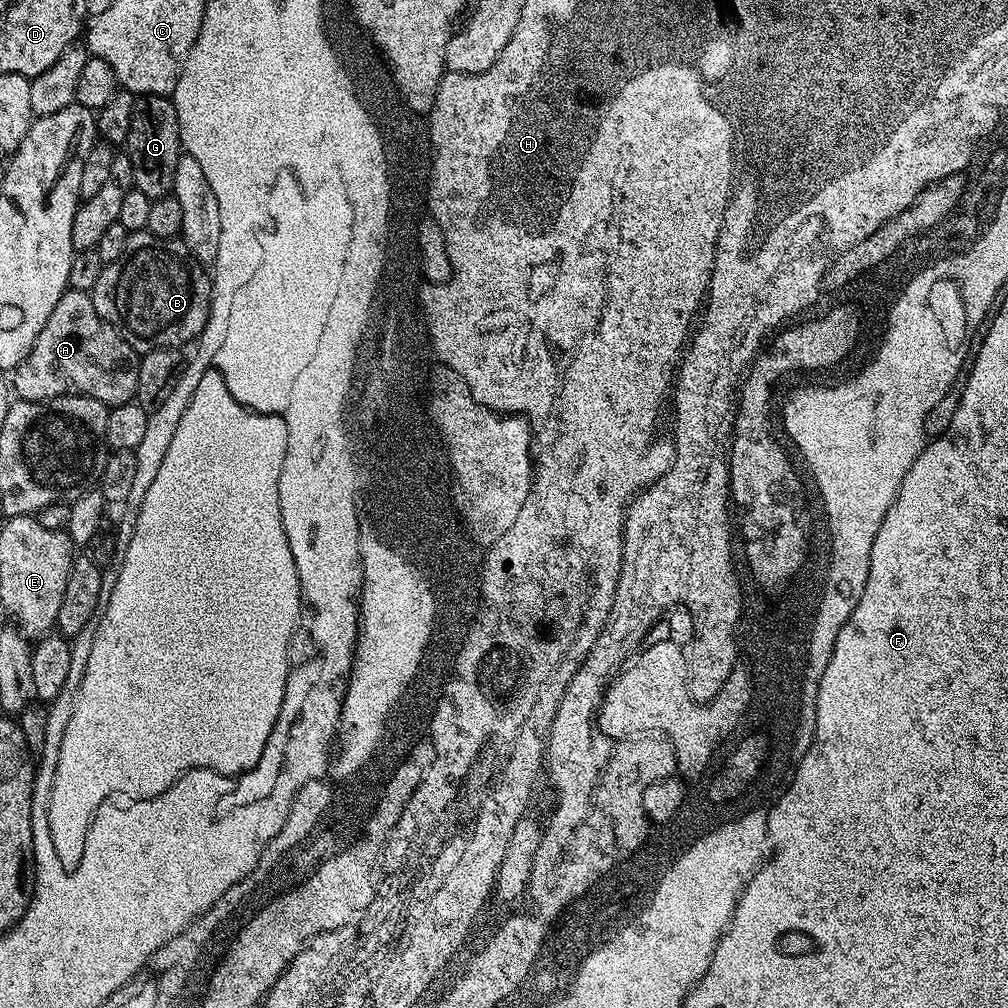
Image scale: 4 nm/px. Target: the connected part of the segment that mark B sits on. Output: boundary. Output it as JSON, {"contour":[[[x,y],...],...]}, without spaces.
{"contour":[[[145,230],[129,234],[126,250],[122,250],[121,256],[114,258],[114,262],[104,265],[102,278],[98,278],[98,286],[92,288],[90,295],[94,310],[98,310],[100,317],[118,330],[118,334],[137,354],[156,348],[179,349],[182,344],[191,345],[204,331],[212,309],[212,278],[205,265],[192,257],[183,239],[163,240]]]}

